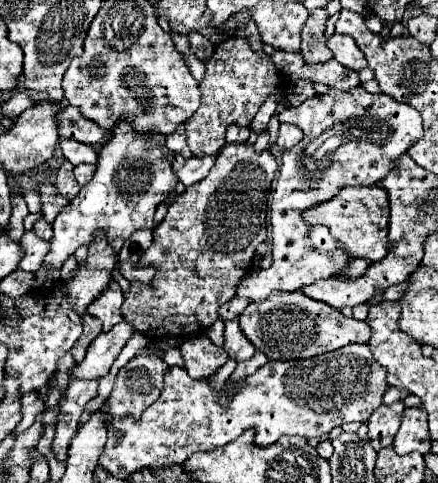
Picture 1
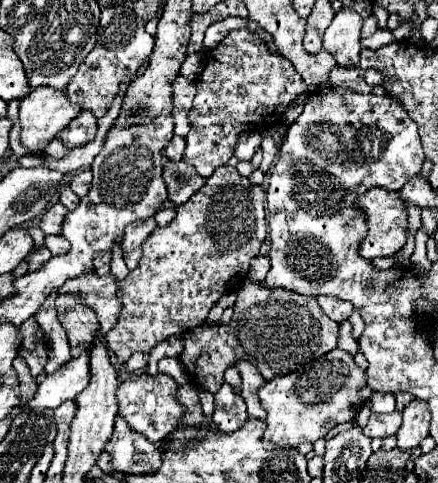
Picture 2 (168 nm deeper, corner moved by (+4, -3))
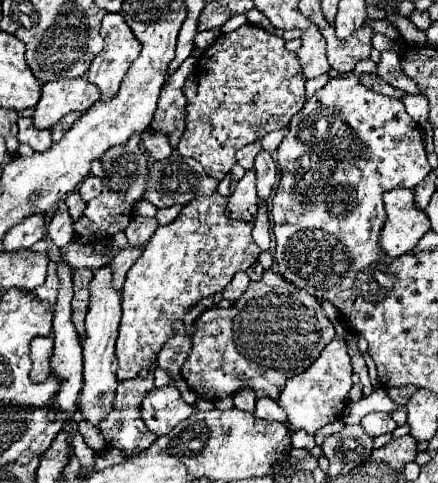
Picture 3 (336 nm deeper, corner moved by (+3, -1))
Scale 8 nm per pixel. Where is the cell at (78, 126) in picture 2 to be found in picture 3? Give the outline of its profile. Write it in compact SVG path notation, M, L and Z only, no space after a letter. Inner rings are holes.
M69 113L63 121L59 121L59 123L55 123L53 127L51 127L51 133L53 133L53 139L55 141L59 141L69 129L71 129L71 125L75 123L79 119L79 113Z

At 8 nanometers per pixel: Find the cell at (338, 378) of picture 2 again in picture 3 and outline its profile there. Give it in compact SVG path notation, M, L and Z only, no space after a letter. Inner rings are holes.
M335 337L325 345L319 359L301 375L291 377L285 389L281 391L277 403L287 411L289 429L291 431L303 429L307 433L315 433L317 429L337 421L345 409L345 397L353 387L351 375L353 371L351 371L351 357L347 353L347 345L343 339Z

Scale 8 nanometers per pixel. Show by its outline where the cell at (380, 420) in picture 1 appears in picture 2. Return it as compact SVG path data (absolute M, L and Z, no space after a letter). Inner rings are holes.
M392 411L388 415L378 415L378 413L372 413L370 415L370 421L368 425L362 429L362 433L366 437L378 437L378 439L384 439L388 435L396 435L396 431L400 429L400 423L402 423L402 413L400 411Z

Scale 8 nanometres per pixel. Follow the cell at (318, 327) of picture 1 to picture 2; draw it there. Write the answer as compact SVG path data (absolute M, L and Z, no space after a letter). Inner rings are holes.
M246 279L238 287L232 323L202 325L190 331L190 335L184 337L180 361L188 369L188 375L196 387L216 393L224 383L224 369L236 359L254 363L264 379L286 375L296 371L296 367L332 351L338 345L338 329L340 325L322 313L314 297L262 287L262 283Z

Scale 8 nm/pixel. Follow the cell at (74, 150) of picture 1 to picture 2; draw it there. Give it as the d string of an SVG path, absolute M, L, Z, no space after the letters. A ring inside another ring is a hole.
M54 137L52 139L52 143L50 143L50 147L46 147L46 151L44 151L48 157L54 157L54 159L62 159L66 153L68 153L68 147L58 139L58 137Z

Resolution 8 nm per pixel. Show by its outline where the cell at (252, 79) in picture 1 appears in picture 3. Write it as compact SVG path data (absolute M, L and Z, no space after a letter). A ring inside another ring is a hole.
M243 25L231 33L219 35L217 41L199 57L197 67L197 97L185 107L187 127L181 135L177 151L183 157L199 161L205 173L221 181L235 165L235 153L255 141L261 141L267 133L289 125L291 117L305 105L305 81L297 59L297 53L285 49L285 39L267 33L255 25Z

